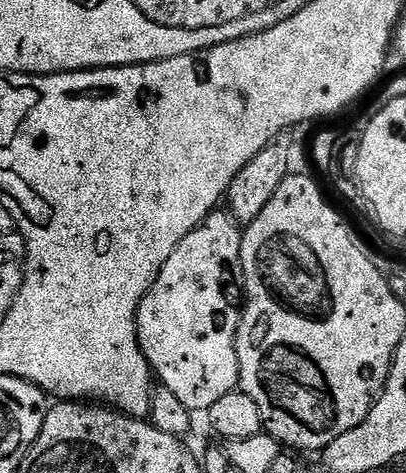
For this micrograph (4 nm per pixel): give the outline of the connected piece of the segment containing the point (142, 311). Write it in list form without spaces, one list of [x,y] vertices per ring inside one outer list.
[[[218,208],[207,215],[190,234],[183,236],[183,244],[171,252],[171,260],[163,264],[159,280],[151,284],[137,309],[137,339],[143,356],[149,361],[150,370],[156,381],[191,412],[207,412],[211,404],[234,393],[241,385],[237,333],[241,323],[245,281],[241,263],[242,233],[242,227],[224,209]]]

